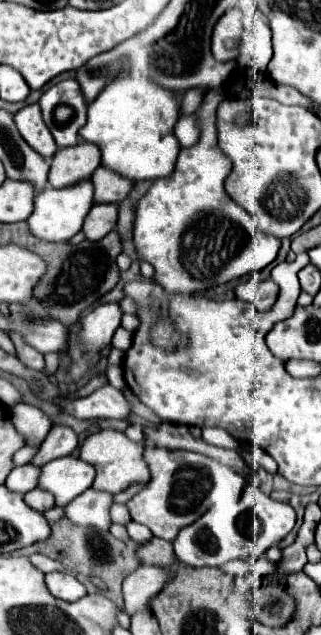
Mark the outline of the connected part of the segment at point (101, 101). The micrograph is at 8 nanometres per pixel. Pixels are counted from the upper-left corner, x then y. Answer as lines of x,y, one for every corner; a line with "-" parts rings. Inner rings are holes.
122,75
110,85
102,89
102,93
88,105
88,121
80,129
80,137
88,143
96,143
100,147
100,165
124,175
124,179
132,179
132,183
146,181
146,179
160,179
168,177
174,171
176,157
180,145
172,133
174,123
178,121
178,107
180,103
172,97
172,91
140,77
140,75

